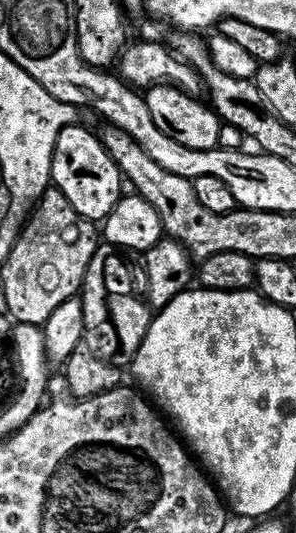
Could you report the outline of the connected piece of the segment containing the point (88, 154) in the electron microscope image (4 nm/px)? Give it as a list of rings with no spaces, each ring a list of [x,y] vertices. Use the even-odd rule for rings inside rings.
[[[67,125],[54,134],[55,146],[51,156],[51,179],[54,188],[59,189],[65,199],[83,217],[102,222],[121,196],[119,181],[121,174],[115,160],[105,151],[98,136],[90,133],[83,125]]]

